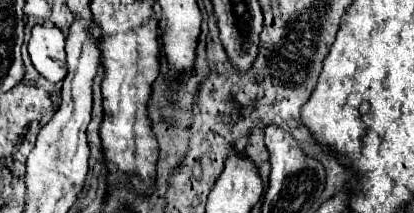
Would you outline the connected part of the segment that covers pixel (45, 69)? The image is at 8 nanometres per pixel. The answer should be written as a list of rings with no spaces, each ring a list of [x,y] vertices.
[[[35,25],[27,49],[33,67],[45,79],[49,79],[51,83],[65,79],[65,35],[55,25]]]

